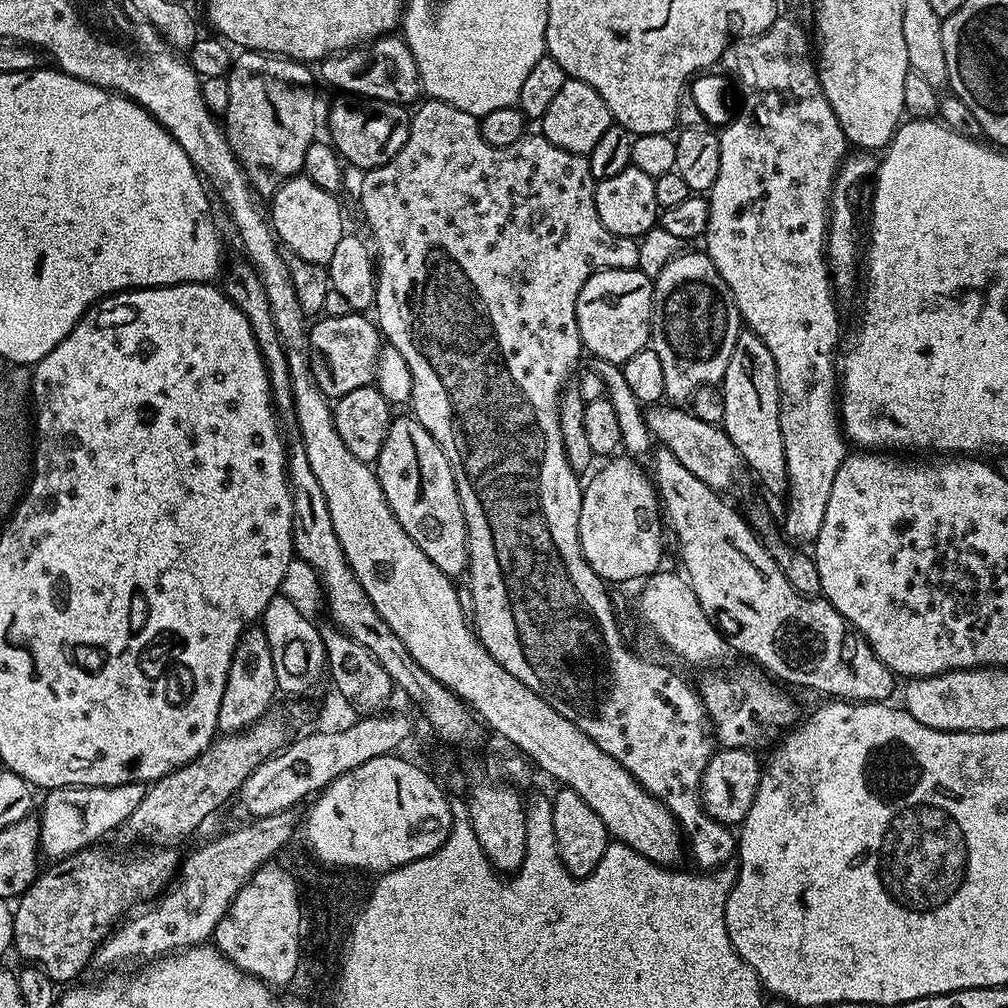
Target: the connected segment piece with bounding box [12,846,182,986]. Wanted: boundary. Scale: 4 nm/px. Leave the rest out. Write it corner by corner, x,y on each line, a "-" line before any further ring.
93,846
91,848
83,848
80,852
75,852
69,856
63,856
60,860
49,863
39,873
32,885
24,891
23,896
19,897
18,903
15,905
12,913
12,943
14,945
14,952
24,959
29,965
38,967
43,970
44,973
50,977
51,980
55,980
57,985
64,986
69,982
75,981
80,971
83,970
87,964
93,963
96,951
100,948
100,945
112,935
114,929
135,909
137,906
143,905
145,902
151,902
161,895
175,881
178,875
178,865
181,863
182,856
175,847
172,846
152,846
149,847
149,852
136,852
133,856
123,856
120,852
107,852
106,849
100,848
104,846

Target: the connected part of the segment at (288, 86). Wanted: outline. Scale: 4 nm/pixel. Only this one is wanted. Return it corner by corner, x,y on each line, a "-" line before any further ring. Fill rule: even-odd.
247,50
241,51
239,55
233,59
232,69
228,71
228,85
230,86
230,106
224,111
222,117
222,127
224,130
224,138
229,146
232,147
232,155
248,174
248,183
251,184
252,189
256,191
257,197
270,198
277,190
284,185
290,177
303,173
304,159
306,158
306,150
310,150
312,141
317,139
318,132
316,132
316,92
312,89
312,76
314,80
314,72
312,72
307,63
299,60
288,60
285,56
273,56
266,52
249,52

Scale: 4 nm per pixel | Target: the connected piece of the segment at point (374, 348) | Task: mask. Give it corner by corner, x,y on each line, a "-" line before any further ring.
353,310
346,313
345,316
324,316
316,325
311,325
307,333
306,340
310,345
310,363
312,365
312,376
316,379
316,385
321,392
329,398
339,398
350,394
350,390
358,390
362,386
372,384
376,378
376,364
379,362
379,356
382,349
382,333
367,315

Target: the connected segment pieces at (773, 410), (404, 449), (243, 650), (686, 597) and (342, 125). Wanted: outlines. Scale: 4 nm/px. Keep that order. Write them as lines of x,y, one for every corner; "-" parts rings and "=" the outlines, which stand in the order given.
744,330
734,342
730,362
724,371
722,393
725,416
724,433
734,442
741,461
764,483
764,488
783,497
788,486
786,446
782,446
780,425
780,391
774,358
758,334
=
405,416
395,417
387,432
386,442
376,461
377,480
383,488
387,504
391,506
391,512
398,518
400,528
406,530
407,536
414,538
415,544
443,573
453,578
463,577
468,568
468,531
449,459
438,442
434,441
433,435
415,417
=
245,627
234,650
234,658
230,662
230,674
226,678
222,706
218,706
217,729
221,733
231,734
251,728
253,724
269,715
268,707
275,696
278,696
278,689
274,674
274,658
270,658
270,642
266,642
263,627
=
661,570
652,573
643,581
644,589
640,592
640,610
638,606
639,619
643,623
645,620
649,630
674,655
681,656
686,663
708,664
711,660
719,658
720,651
724,648
725,637
714,623
713,617
698,602
687,579
679,571
676,572
=
344,94
336,99
340,100
334,101
332,109
328,112
327,135
332,147
351,167
361,170
377,168
390,162
390,158
394,158
398,150
402,150
408,137
410,116
401,105
387,104
381,100
369,100
351,94

